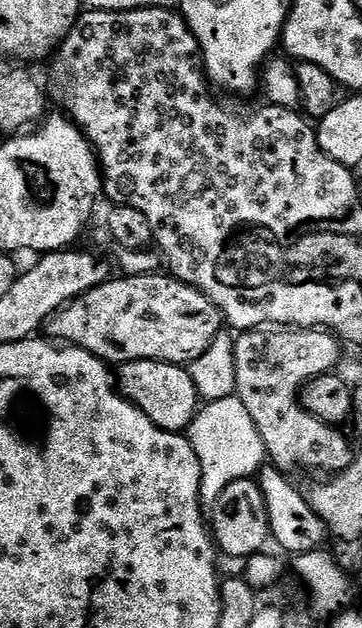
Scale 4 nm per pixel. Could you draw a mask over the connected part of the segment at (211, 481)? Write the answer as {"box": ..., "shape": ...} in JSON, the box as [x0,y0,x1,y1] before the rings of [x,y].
{"box":[186,396,265,508],"shape":[[[235,396],[205,401],[197,409],[194,421],[188,425],[186,437],[202,468],[200,501],[205,507],[211,508],[227,486],[234,484],[234,480],[259,475],[265,465],[262,436],[258,428],[254,428],[254,420],[250,420],[246,404],[242,404],[242,400]]]}

